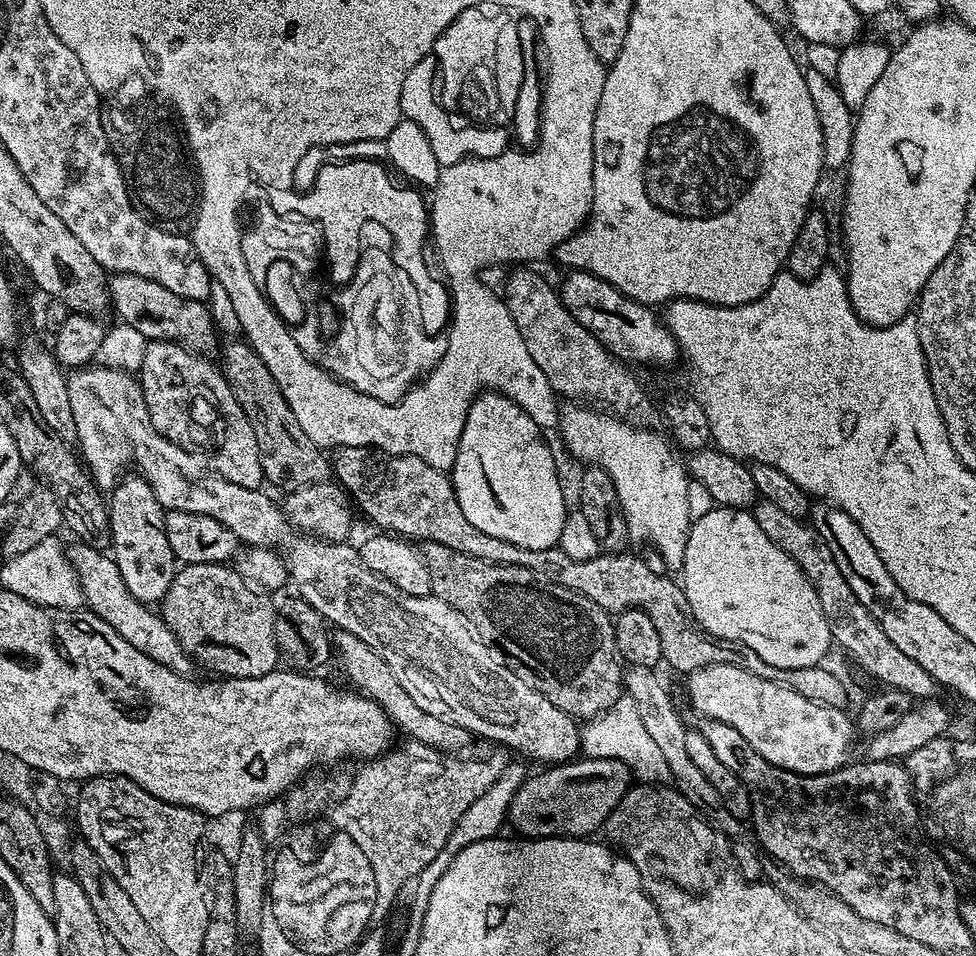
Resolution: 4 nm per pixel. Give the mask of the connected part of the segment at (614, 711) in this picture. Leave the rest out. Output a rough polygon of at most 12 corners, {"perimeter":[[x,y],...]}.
{"perimeter":[[621,694],[580,728],[579,751],[618,759],[637,781],[672,776],[642,722]]}

